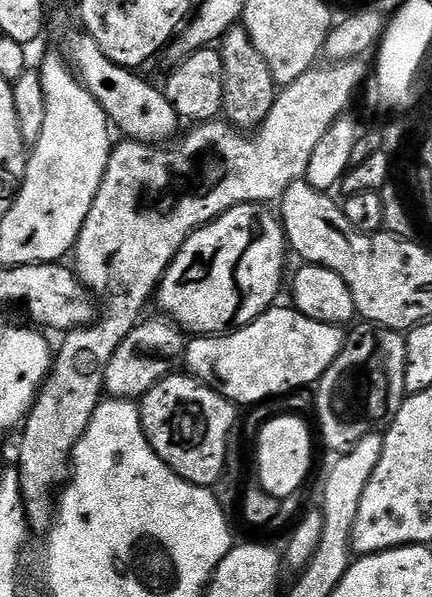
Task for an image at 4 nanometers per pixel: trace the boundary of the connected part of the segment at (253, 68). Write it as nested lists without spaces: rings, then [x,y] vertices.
[[[244,24],[233,25],[224,33],[219,42],[219,52],[223,59],[223,107],[224,120],[234,129],[252,131],[260,125],[271,111],[279,92],[277,80],[271,75],[271,67],[263,55],[259,55]]]

